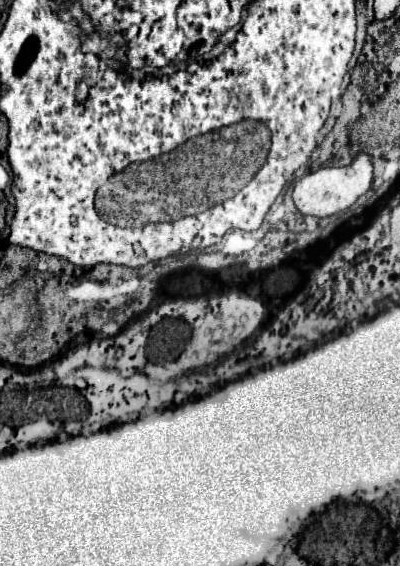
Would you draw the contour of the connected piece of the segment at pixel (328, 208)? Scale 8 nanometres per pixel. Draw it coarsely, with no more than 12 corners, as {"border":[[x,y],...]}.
{"border":[[359,154],[293,188],[301,214],[327,218],[369,190],[373,166]]}

